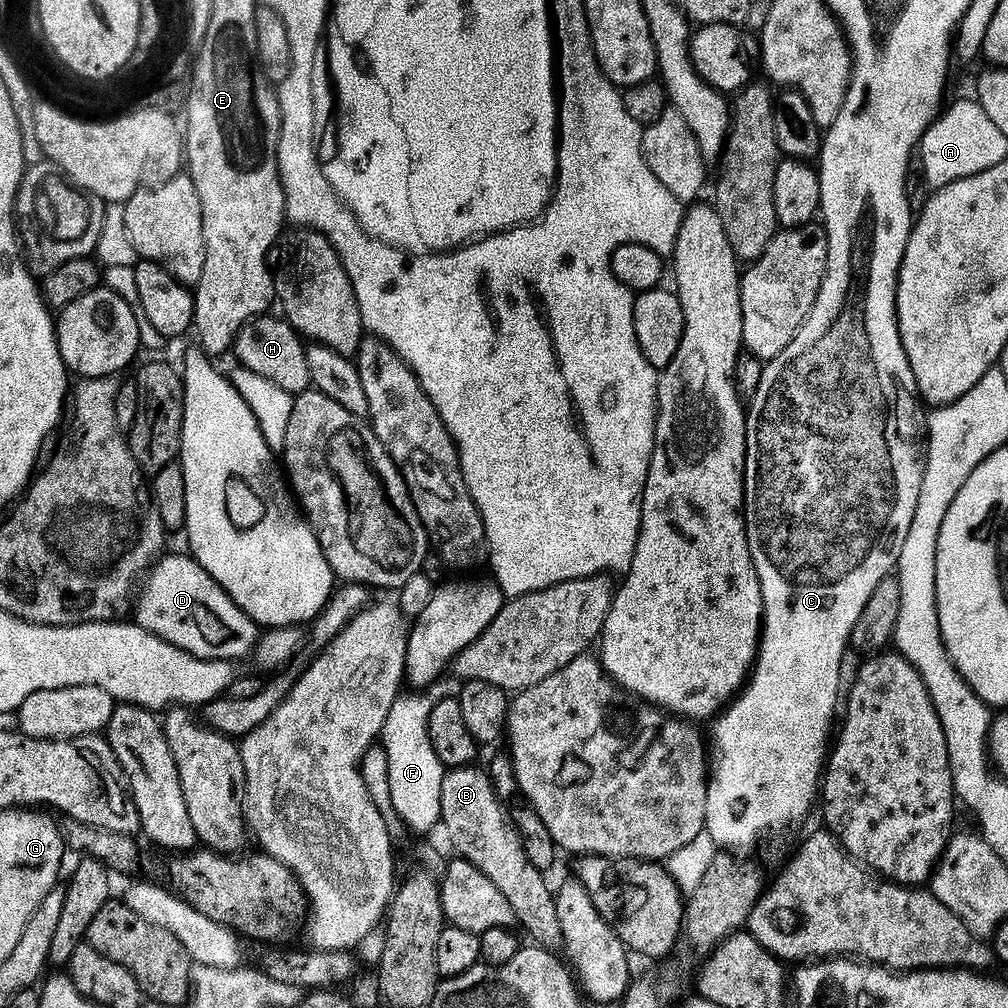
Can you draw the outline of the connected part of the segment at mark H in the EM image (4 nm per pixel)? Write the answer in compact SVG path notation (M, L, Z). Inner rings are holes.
M265 314L257 316L242 325L236 336L234 353L239 367L254 370L254 374L262 374L262 378L270 378L274 386L282 386L292 397L312 388L310 369L306 363L306 344L299 332L288 324L288 321L279 315Z

